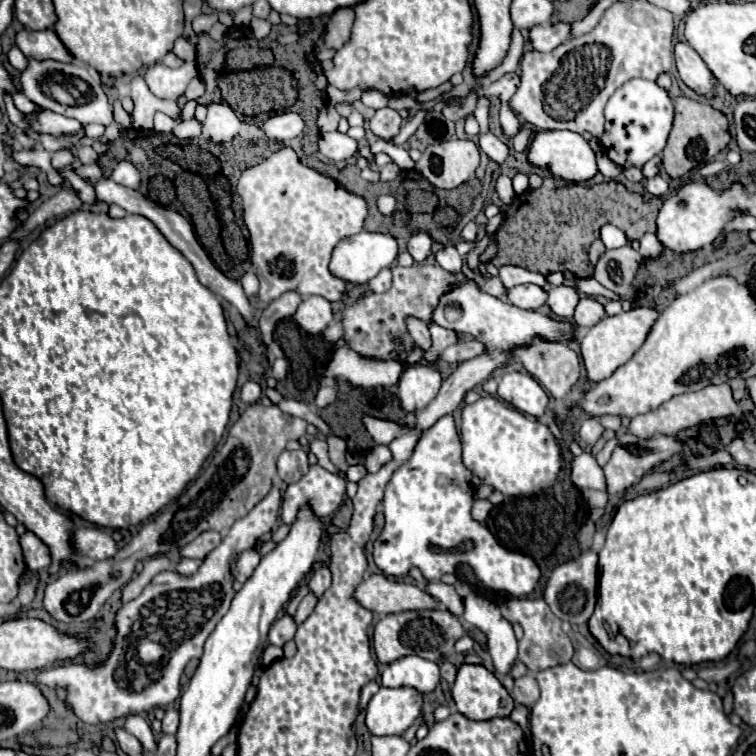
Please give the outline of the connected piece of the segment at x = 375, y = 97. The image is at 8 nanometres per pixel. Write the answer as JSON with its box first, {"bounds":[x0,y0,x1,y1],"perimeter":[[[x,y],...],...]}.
{"bounds":[362,91,388,109],"perimeter":[[[364,91],[362,93],[362,103],[366,107],[380,109],[380,107],[386,107],[388,105],[388,99],[384,99],[384,95],[380,95],[380,91]]]}

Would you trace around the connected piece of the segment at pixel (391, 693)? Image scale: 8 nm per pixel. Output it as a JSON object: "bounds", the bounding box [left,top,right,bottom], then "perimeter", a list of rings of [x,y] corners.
{"bounds":[366,687,422,735],"perimeter":[[[380,687],[366,707],[366,727],[372,735],[402,735],[422,711],[422,693],[412,687]]]}

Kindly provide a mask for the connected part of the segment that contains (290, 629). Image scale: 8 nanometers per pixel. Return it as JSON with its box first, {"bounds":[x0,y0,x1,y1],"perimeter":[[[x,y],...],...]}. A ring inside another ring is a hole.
{"bounds":[268,615,296,647],"perimeter":[[[284,615],[284,617],[276,619],[274,625],[270,627],[270,631],[268,631],[268,643],[282,647],[286,641],[290,641],[294,637],[294,633],[296,633],[294,619],[288,617],[288,615]]]}

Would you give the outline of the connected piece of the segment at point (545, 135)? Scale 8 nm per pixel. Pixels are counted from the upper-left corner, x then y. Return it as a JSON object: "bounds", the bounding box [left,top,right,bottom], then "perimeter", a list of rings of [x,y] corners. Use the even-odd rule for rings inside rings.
{"bounds":[528,131,598,183],"perimeter":[[[538,131],[528,149],[528,159],[532,165],[546,167],[552,175],[564,181],[576,181],[576,183],[590,181],[598,173],[594,151],[584,141],[582,135],[572,133],[572,131]]]}

